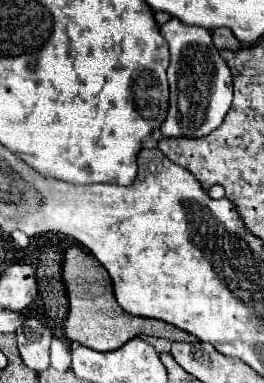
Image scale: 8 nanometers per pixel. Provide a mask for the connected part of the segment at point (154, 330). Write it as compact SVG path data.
M70 247L64 257L64 269L62 277L68 289L70 299L70 311L64 325L66 337L70 341L78 341L80 345L86 345L94 351L114 351L116 347L122 347L126 341L138 337L138 335L156 335L170 341L186 341L186 343L198 343L198 339L174 325L168 325L158 319L148 317L136 317L126 313L114 297L112 291L112 279L108 271L98 263L98 259L84 247Z

